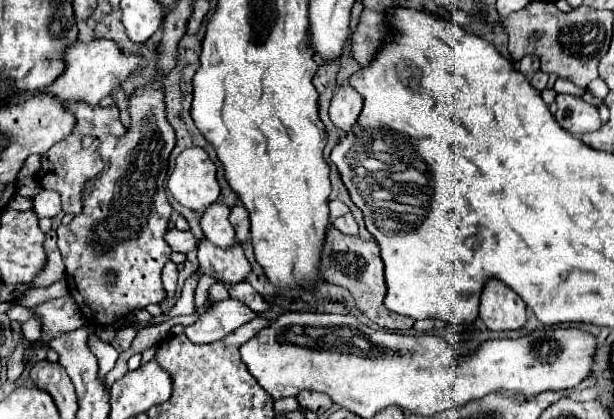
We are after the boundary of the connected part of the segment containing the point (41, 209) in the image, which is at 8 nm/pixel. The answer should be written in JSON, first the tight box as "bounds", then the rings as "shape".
{"bounds":[34,190,60,218],"shape":[[[42,190],[34,198],[34,212],[38,218],[54,218],[60,212],[60,198],[52,190]]]}

